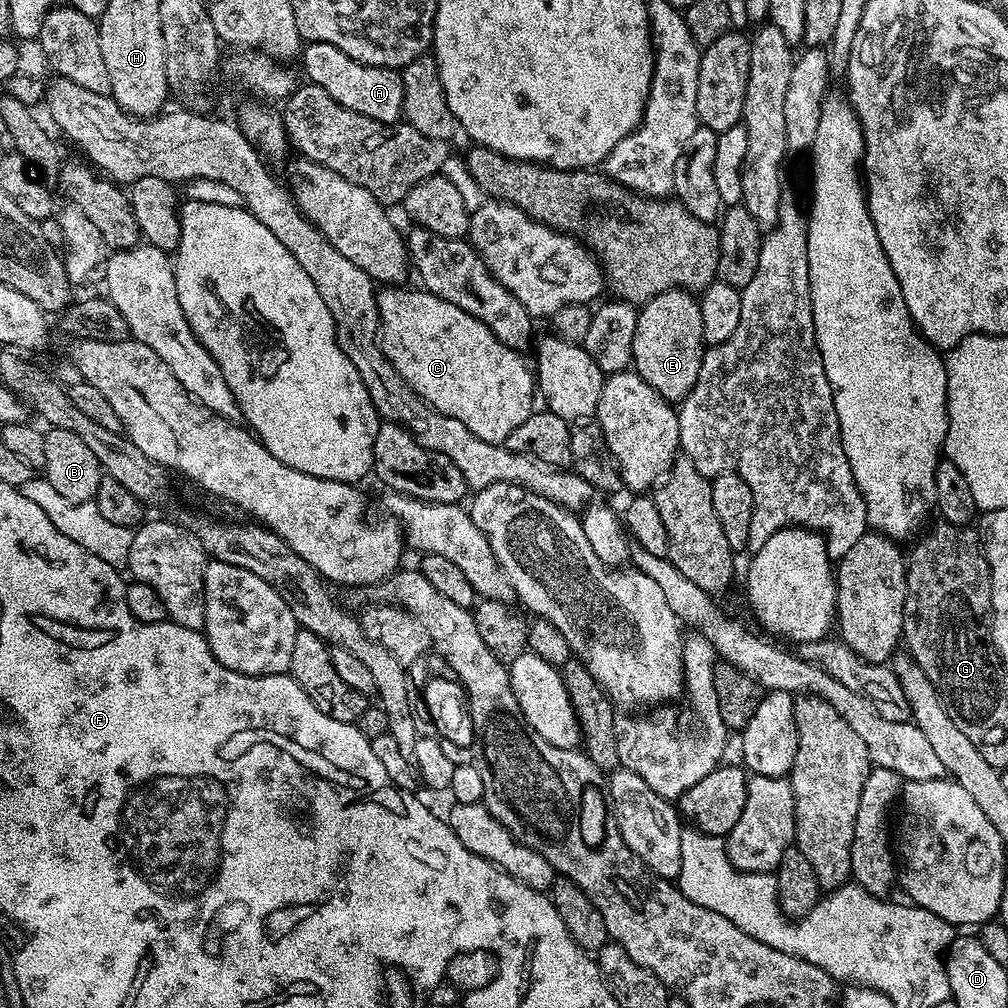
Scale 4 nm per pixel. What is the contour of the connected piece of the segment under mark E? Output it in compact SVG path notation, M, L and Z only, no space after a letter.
M671 288L639 305L636 317L638 326L634 326L632 351L634 370L663 400L667 400L673 406L679 405L681 400L688 397L690 390L694 390L694 382L698 382L698 370L702 370L702 358L706 351L699 299L682 288Z

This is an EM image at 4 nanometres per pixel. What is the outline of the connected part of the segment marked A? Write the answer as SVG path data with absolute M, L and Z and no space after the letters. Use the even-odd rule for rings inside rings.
M308 42L303 45L304 72L311 83L322 86L334 102L346 106L346 110L354 110L358 114L366 114L366 118L374 118L378 122L395 124L404 114L404 87L400 72L395 68L370 66L350 58L350 54L342 54L338 46L330 46L330 42Z

